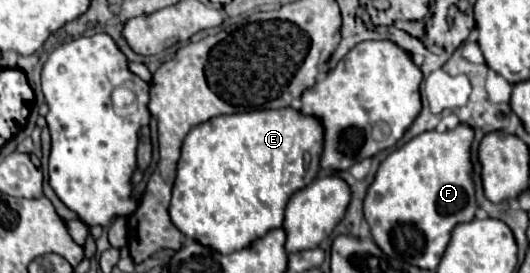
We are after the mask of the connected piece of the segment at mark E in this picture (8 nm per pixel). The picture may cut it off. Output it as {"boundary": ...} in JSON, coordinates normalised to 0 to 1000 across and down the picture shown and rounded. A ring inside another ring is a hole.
{"boundary":[[[549,392],[402,429],[364,465],[345,516],[319,751],[323,817],[349,868],[372,875],[372,890],[387,890],[387,905],[402,919],[417,919],[421,934],[451,919],[474,883],[496,868],[504,846],[530,832],[538,744],[545,722],[568,685],[579,685],[598,648],[606,553],[606,443]]]}

